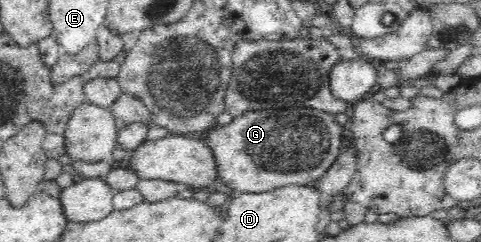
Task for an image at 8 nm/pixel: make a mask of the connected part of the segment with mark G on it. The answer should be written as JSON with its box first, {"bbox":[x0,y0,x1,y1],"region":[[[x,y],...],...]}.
{"bbox":[203,108,343,194],"region":[[[311,108],[265,110],[246,113],[233,119],[228,125],[210,130],[203,140],[216,155],[220,179],[228,187],[243,193],[261,194],[285,186],[311,186],[332,168],[342,154],[343,126],[335,120],[335,115]]]}

